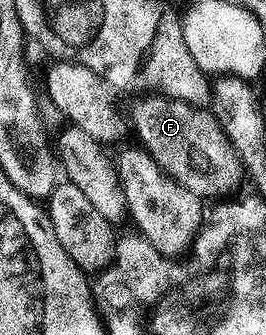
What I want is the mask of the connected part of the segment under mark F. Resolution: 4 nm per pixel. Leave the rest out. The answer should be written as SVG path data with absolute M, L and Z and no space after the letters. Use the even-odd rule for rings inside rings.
M146 93L134 97L132 102L133 107L127 110L130 127L134 128L138 143L167 176L203 200L221 200L236 191L233 189L243 182L241 160L212 109L191 107L163 94Z

